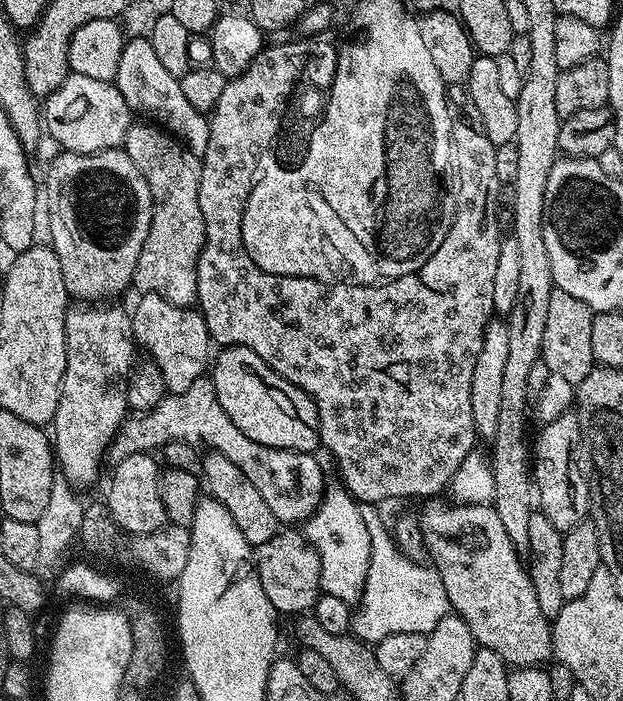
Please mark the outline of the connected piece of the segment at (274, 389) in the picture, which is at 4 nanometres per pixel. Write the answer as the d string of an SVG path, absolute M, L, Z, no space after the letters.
M230 344L219 351L211 361L210 378L222 410L230 414L230 422L234 422L246 438L254 438L254 442L262 442L262 446L315 453L321 447L320 423L311 398L298 386L270 370L254 350L241 344Z

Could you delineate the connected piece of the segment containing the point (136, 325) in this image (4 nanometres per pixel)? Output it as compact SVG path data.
M145 292L139 297L136 309L131 309L132 338L141 349L146 351L147 359L153 360L162 372L168 392L181 392L189 388L198 377L205 375L210 364L208 344L210 337L204 317L195 307L183 308L166 302L153 292Z

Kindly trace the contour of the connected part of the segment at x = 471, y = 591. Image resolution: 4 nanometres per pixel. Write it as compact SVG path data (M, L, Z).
M440 502L425 503L428 505L418 512L418 519L424 534L424 545L428 547L428 560L441 576L449 609L466 622L477 645L494 650L494 654L503 658L505 665L540 666L545 663L543 660L551 661L552 626L549 617L544 616L538 606L538 597L534 595L525 561L516 545L510 542L510 534L506 534L506 526L502 526L495 508L491 503L436 503Z

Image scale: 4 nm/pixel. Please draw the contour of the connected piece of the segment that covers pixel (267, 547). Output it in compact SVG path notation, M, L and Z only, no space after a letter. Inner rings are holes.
M277 530L268 542L255 545L254 563L258 582L266 590L273 609L280 612L304 614L315 609L320 591L320 559L300 530Z

